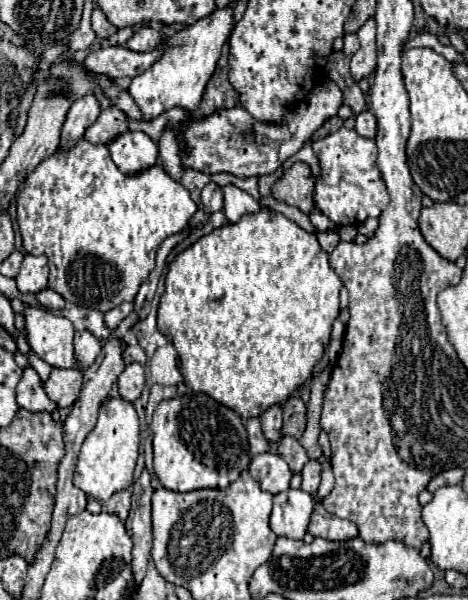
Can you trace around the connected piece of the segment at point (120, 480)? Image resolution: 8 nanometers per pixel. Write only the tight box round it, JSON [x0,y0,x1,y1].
[74,398,138,502]

